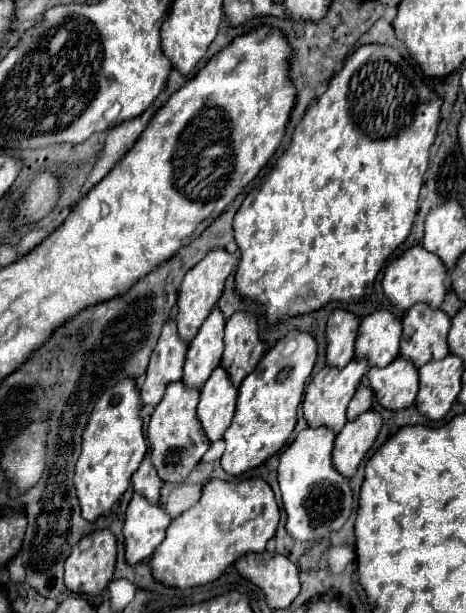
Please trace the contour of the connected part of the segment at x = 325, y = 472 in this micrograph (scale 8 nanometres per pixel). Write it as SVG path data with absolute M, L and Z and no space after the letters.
M304 428L280 456L278 484L288 516L286 530L296 540L316 540L340 530L352 512L350 482L332 466L334 438L336 434L328 428Z

